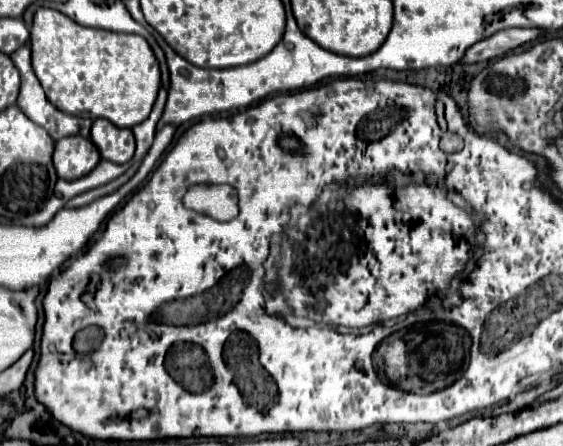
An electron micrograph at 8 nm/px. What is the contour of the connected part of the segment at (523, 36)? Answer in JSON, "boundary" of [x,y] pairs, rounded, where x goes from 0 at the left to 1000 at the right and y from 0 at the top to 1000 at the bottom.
{"boundary":[[[895,65],[895,70],[885,70],[874,83],[863,83],[863,87],[842,96],[838,105],[831,105],[824,128],[821,128],[821,141],[853,141],[853,137],[867,137],[877,128],[892,128],[906,110],[931,101],[938,92],[948,92],[963,78],[966,78],[963,65]]]}

